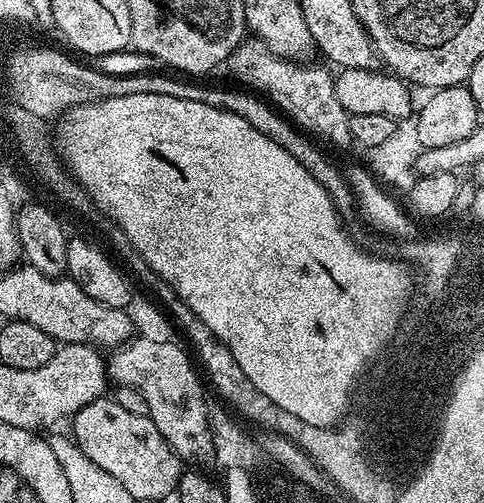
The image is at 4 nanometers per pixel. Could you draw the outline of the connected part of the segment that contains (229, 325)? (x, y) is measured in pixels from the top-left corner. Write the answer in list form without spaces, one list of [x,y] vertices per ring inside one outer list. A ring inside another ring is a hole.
[[[134,93],[133,95],[103,97],[100,101],[86,101],[84,105],[72,105],[58,118],[58,121],[59,141],[57,137],[57,145],[61,150],[61,161],[79,188],[91,198],[96,210],[99,208],[105,216],[112,217],[123,228],[128,243],[139,252],[140,259],[163,280],[162,284],[173,290],[189,306],[193,315],[197,315],[197,319],[201,319],[201,323],[205,323],[205,327],[209,327],[209,331],[213,331],[213,335],[221,344],[229,347],[233,359],[237,359],[237,367],[241,367],[241,371],[245,371],[249,383],[253,383],[253,387],[257,387],[257,391],[261,391],[263,398],[274,405],[276,410],[282,411],[284,414],[287,412],[288,418],[307,427],[317,419],[333,419],[337,416],[342,401],[347,401],[347,389],[351,389],[351,381],[355,381],[355,373],[359,373],[359,369],[363,369],[363,361],[375,360],[375,353],[379,353],[381,342],[387,340],[387,337],[391,338],[391,331],[395,329],[395,317],[400,317],[398,313],[403,310],[403,300],[410,296],[411,289],[409,287],[412,286],[413,280],[407,275],[404,266],[398,263],[388,263],[388,261],[372,260],[371,257],[366,256],[358,257],[361,248],[360,242],[351,241],[350,235],[343,230],[344,218],[336,209],[333,199],[327,194],[325,187],[321,187],[321,183],[317,183],[317,179],[313,179],[313,175],[309,175],[309,171],[305,171],[305,167],[301,163],[297,163],[297,159],[293,159],[293,155],[289,155],[289,151],[285,151],[285,147],[273,143],[273,139],[269,139],[269,135],[261,135],[261,131],[257,131],[257,127],[253,127],[253,123],[241,119],[241,115],[218,109],[209,103],[197,103],[193,99],[177,99],[173,95],[165,95],[164,93]],[[379,273],[391,273],[391,289],[379,289]]]

